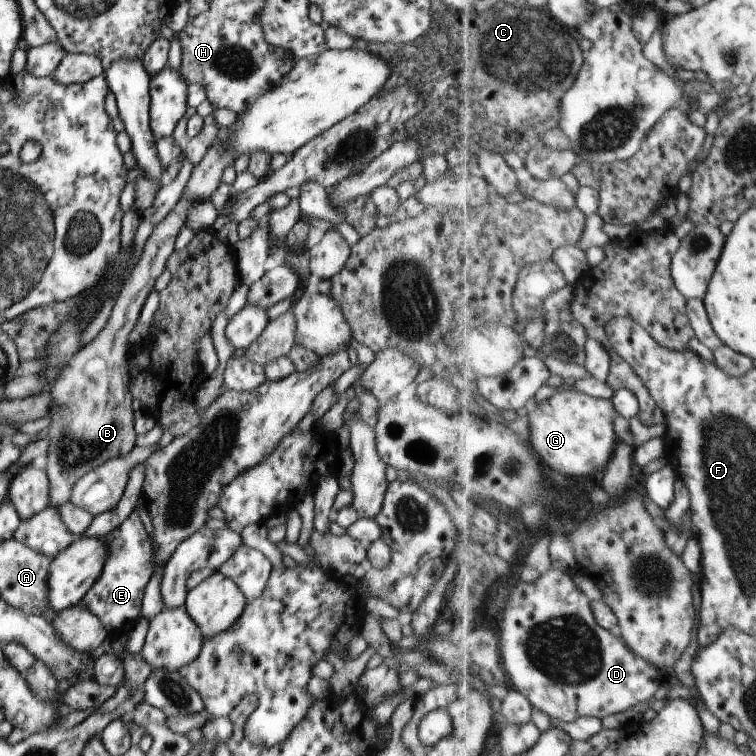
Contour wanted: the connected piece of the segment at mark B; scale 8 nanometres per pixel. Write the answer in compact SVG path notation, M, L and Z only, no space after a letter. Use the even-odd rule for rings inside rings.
M220 128L209 152L200 165L193 168L180 200L146 240L142 256L124 282L108 324L92 342L77 352L51 386L50 425L45 429L50 435L45 472L49 477L51 507L58 508L68 503L72 488L84 474L112 458L129 454L135 448L135 411L132 409L133 397L129 392L129 375L125 366L130 333L148 295L155 288L156 280L167 269L168 260L175 252L176 237L186 225L193 205L211 201L212 194L221 184L223 171L238 158L229 150L228 137L229 128Z

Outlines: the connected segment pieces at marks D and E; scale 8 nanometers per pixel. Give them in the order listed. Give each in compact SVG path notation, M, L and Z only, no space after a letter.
M552 567L541 574L536 583L520 580L510 592L503 610L502 658L506 658L505 670L510 685L526 694L534 707L552 718L571 723L582 716L603 719L626 712L652 700L666 679L667 674L663 670L636 655L622 636L613 634L598 623L593 601L580 590L570 572Z
M136 508L135 512L132 512L132 514L128 516L128 519L122 522L120 527L112 530L112 532L103 538L103 542L107 547L107 558L103 563L102 573L81 602L92 615L95 615L96 618L100 620L100 623L106 628L110 638L114 638L124 631L133 630L141 616L142 600L146 586L154 572L154 550L153 544L149 539L149 534L145 530L142 520L140 519L140 514L138 514Z

